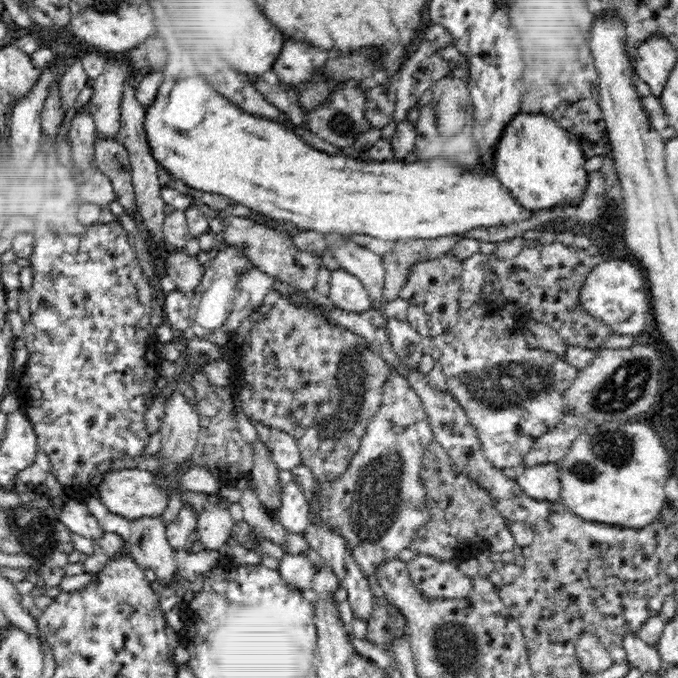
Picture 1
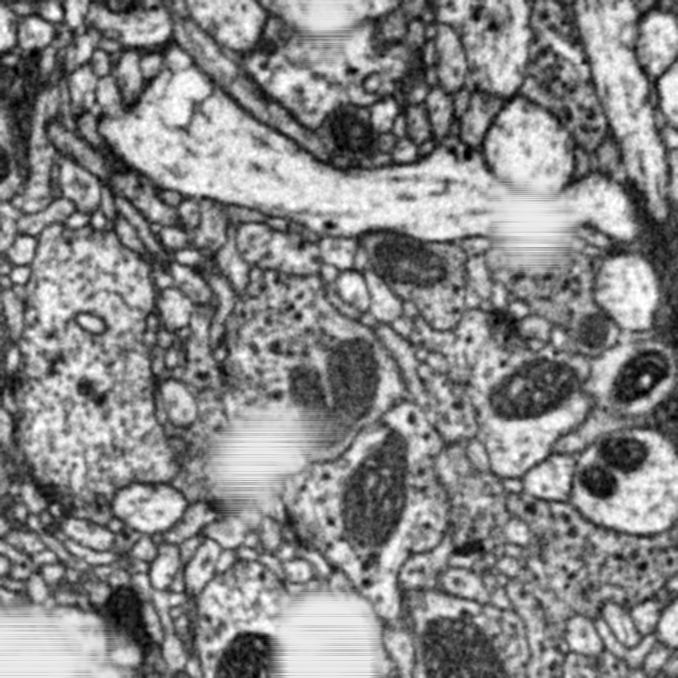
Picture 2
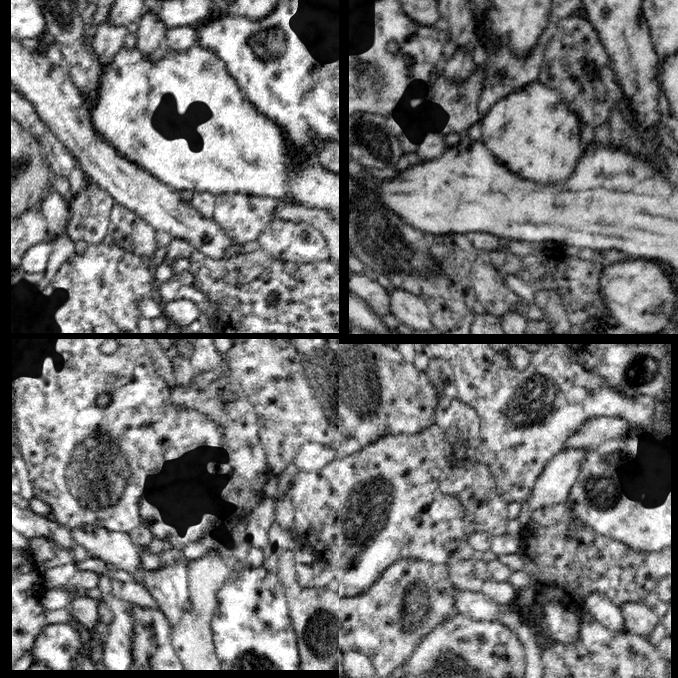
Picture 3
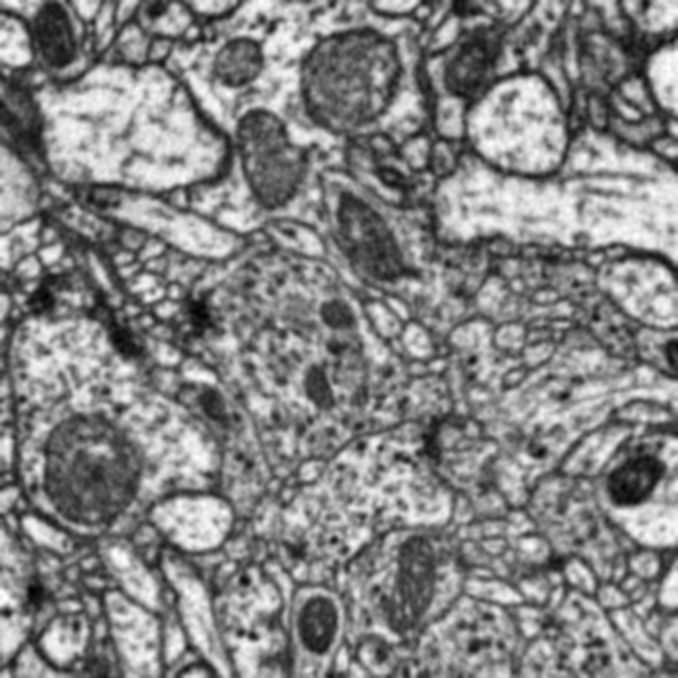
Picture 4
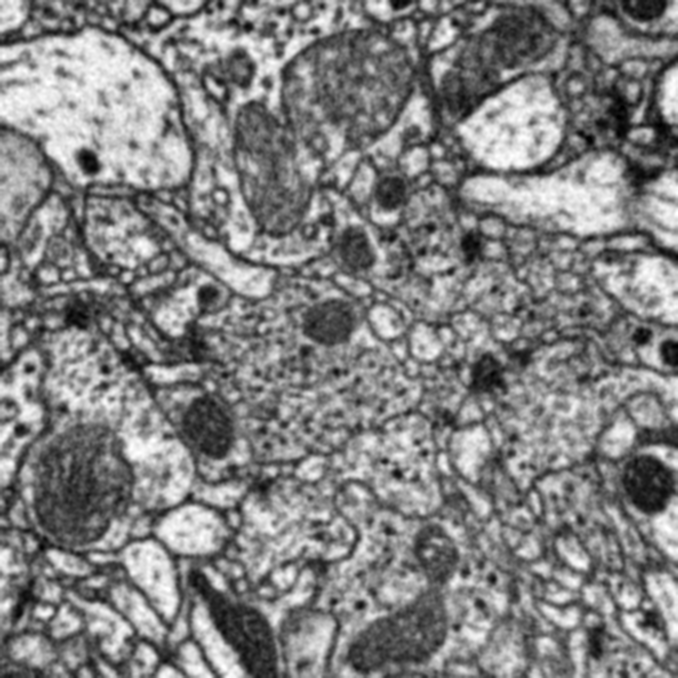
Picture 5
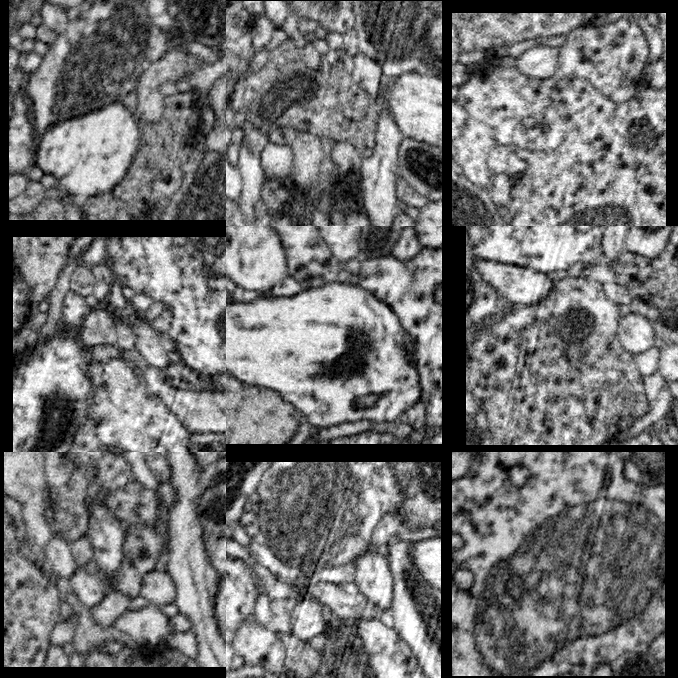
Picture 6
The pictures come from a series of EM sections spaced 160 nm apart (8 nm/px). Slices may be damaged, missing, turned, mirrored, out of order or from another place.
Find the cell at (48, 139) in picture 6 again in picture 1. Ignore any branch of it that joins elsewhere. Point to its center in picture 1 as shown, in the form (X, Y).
(539, 164)

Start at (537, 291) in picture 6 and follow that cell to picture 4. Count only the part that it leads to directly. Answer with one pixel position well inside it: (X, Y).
(190, 232)

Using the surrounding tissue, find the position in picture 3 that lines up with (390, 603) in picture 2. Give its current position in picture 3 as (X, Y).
(374, 618)

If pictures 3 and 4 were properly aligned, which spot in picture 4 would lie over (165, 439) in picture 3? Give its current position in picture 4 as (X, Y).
(162, 440)

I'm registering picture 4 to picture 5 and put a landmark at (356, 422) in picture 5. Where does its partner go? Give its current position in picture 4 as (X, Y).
(354, 428)

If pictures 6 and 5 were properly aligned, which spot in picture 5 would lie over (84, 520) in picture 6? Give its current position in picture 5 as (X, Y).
(530, 505)

